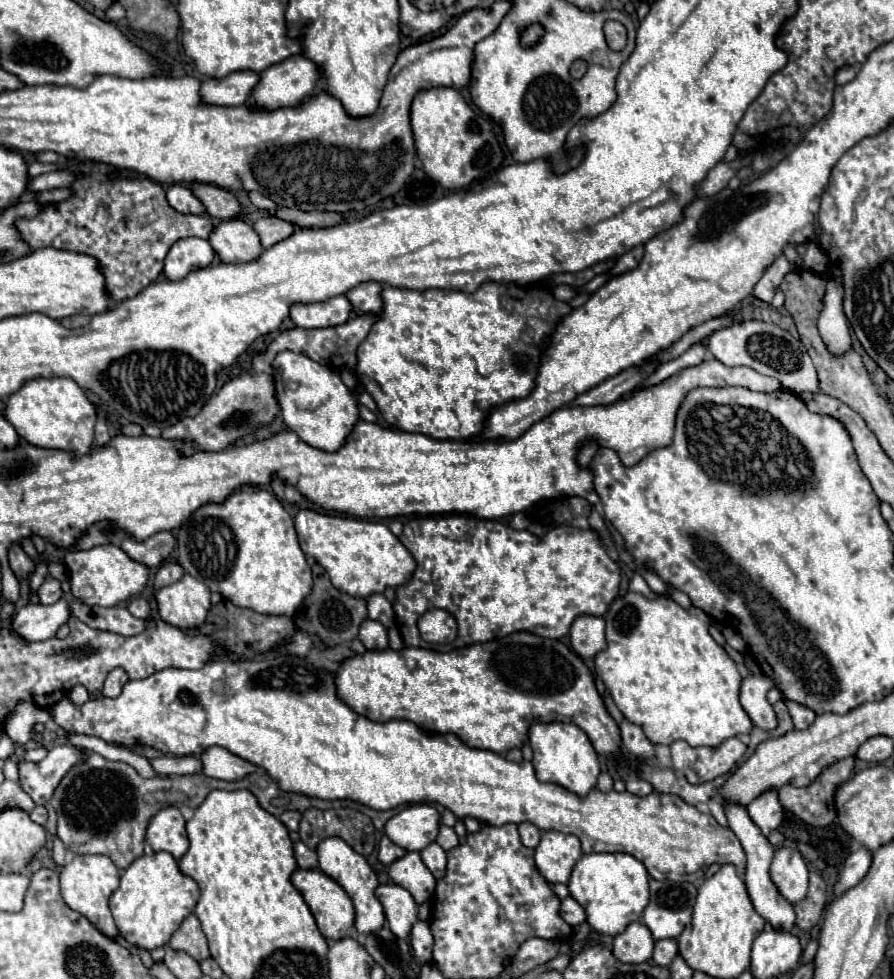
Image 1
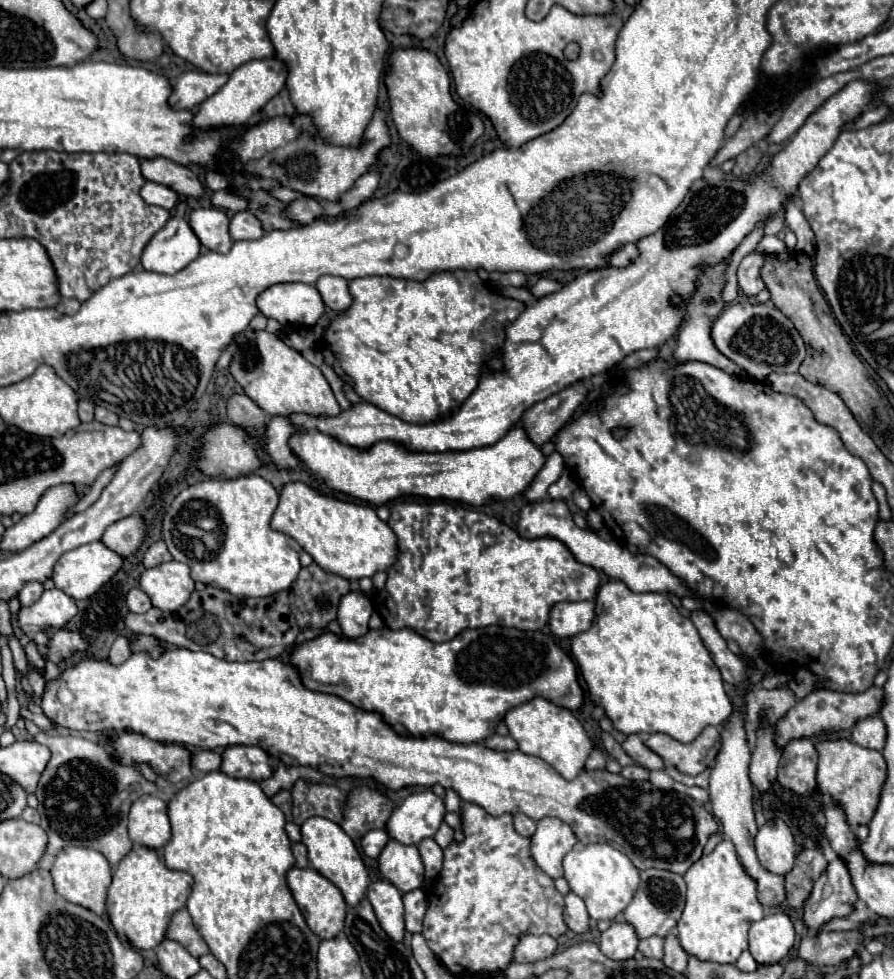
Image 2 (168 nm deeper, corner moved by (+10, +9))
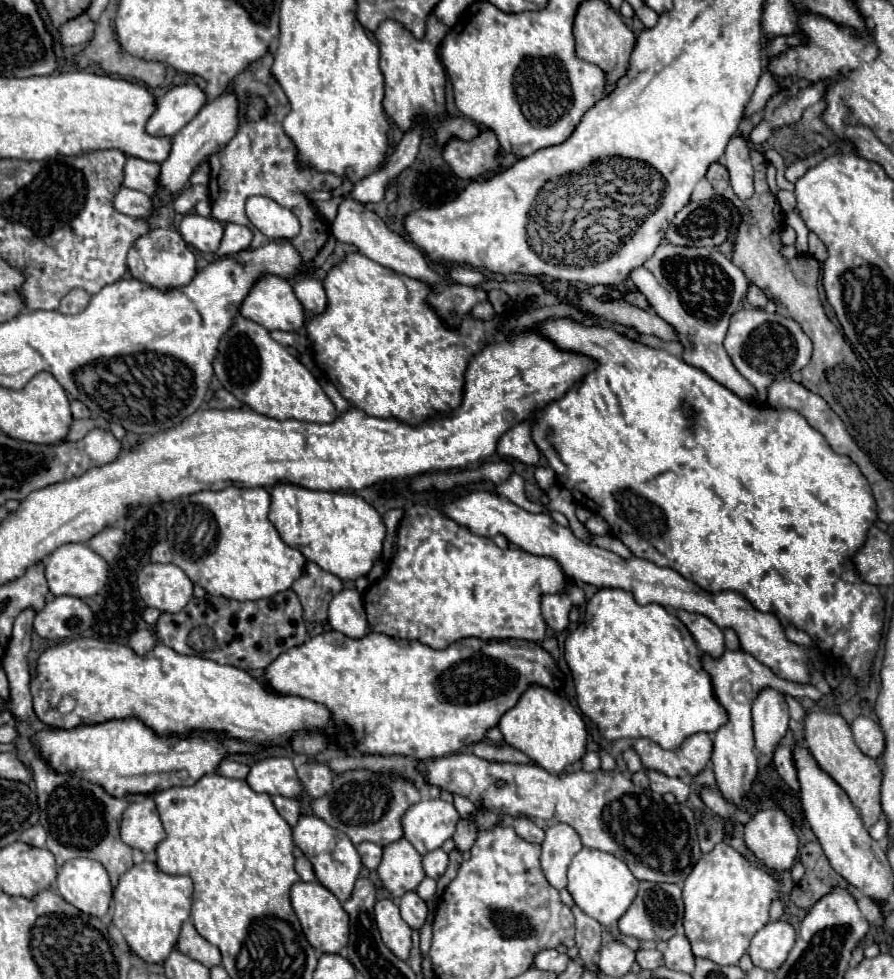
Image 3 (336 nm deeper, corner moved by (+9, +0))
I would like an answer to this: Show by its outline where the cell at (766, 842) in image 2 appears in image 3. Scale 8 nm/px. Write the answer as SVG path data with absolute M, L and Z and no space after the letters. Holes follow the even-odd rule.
M780 808L758 810L744 824L744 842L770 870L782 872L796 862L798 836Z

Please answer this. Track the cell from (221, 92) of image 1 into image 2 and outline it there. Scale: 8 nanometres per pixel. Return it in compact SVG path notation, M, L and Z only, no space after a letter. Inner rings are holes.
M187 71L173 85L173 95L169 97L169 105L173 109L193 109L209 99L217 89L225 85L229 79L227 73L205 73L205 71Z

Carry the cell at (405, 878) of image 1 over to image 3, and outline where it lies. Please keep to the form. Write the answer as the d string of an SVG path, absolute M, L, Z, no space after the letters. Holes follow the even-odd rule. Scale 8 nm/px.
M406 838L392 842L384 848L384 856L378 866L378 876L388 888L388 892L394 898L400 898L406 892L416 890L422 878L426 876L422 868L422 856Z

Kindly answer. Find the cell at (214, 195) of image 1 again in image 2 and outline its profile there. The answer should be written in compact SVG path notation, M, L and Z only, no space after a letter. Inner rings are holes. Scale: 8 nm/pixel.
M163 157L141 161L141 173L147 181L167 185L185 197L201 197L205 193L203 183L197 179L197 175L189 167L177 165Z

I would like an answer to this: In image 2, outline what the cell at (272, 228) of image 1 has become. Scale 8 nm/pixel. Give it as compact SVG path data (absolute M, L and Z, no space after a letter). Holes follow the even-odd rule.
M243 211L243 213L235 213L235 217L231 219L229 233L231 233L233 241L257 239L257 237L263 235L263 225L261 225L261 221L253 213Z

